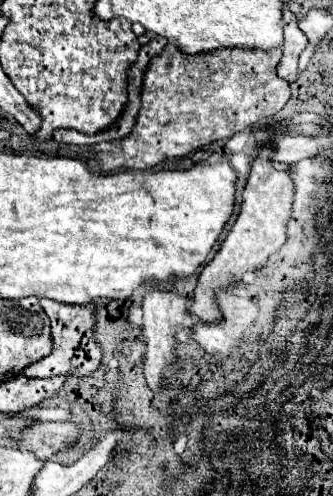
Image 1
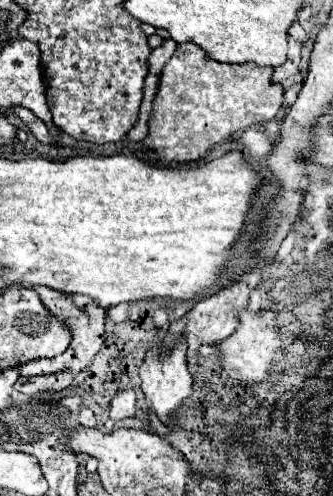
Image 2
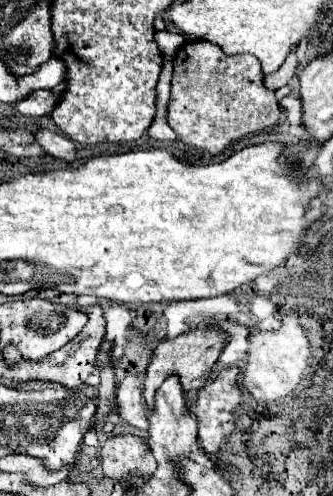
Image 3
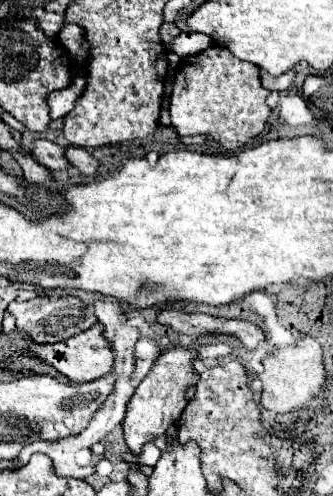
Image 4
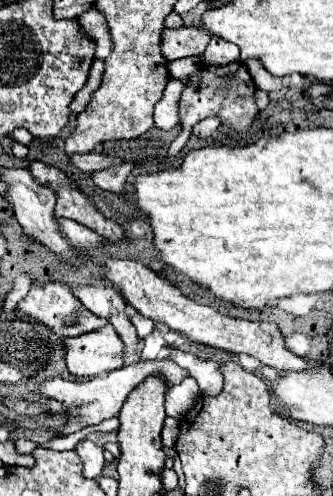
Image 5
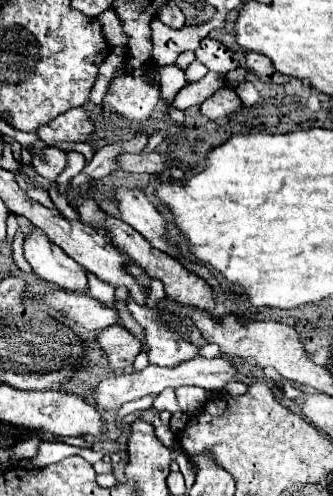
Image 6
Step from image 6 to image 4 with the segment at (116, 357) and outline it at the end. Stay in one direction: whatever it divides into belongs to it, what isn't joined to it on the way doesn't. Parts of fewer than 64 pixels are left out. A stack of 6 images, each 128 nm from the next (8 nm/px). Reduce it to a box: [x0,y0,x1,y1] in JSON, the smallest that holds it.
[20,324,112,382]

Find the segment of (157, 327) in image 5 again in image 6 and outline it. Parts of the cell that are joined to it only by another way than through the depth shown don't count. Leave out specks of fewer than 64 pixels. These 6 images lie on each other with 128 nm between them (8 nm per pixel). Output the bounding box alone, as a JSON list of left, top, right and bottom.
[147,278,168,310]

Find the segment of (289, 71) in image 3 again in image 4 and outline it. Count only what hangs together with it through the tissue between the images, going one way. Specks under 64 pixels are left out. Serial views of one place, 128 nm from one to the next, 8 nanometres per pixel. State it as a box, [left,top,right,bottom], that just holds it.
[260,70,294,92]

